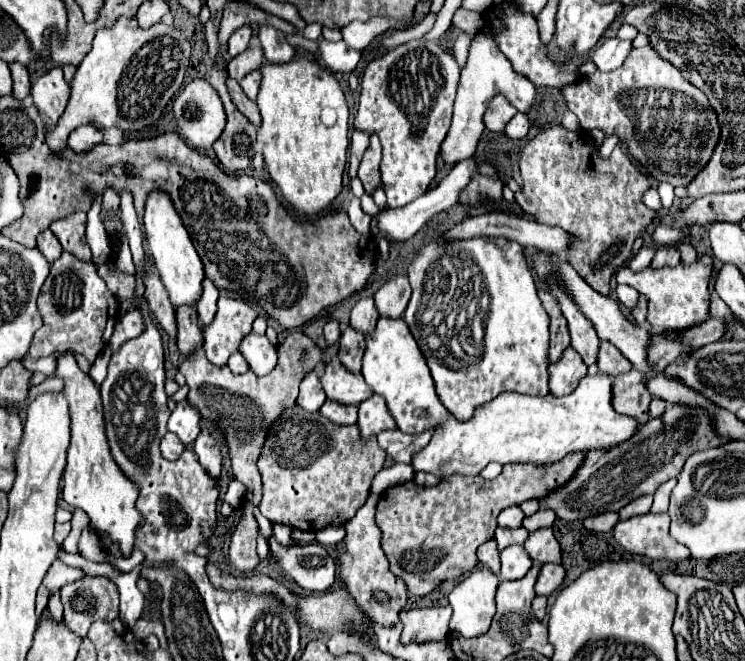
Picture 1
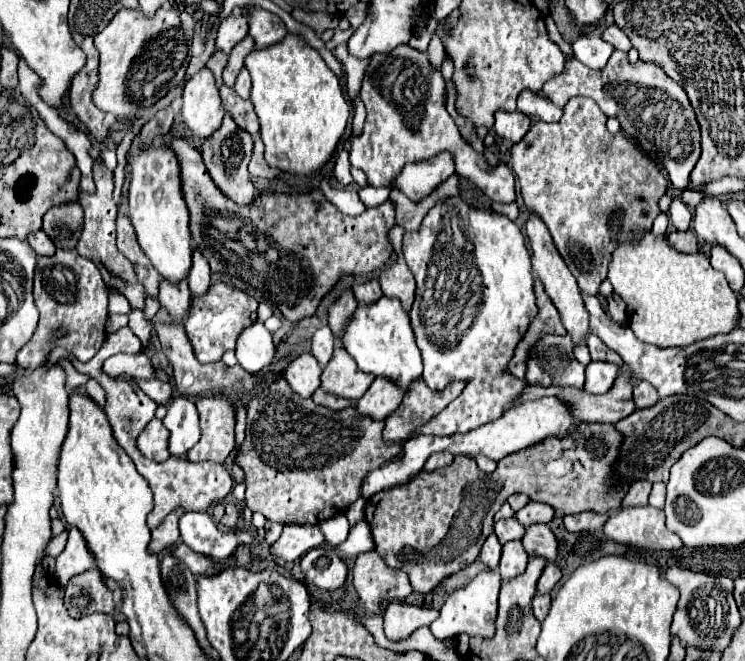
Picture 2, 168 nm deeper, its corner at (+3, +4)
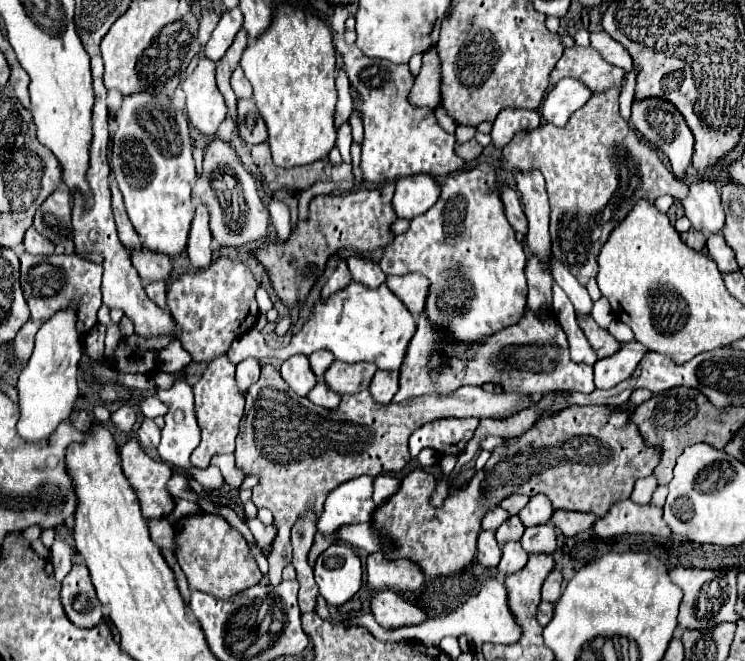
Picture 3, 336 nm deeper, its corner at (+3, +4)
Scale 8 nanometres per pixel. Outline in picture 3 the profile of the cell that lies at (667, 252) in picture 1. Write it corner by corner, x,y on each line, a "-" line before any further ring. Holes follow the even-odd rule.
689,229
687,233
681,235
681,239
695,251
701,251
705,247
705,235
701,231
695,231
695,229

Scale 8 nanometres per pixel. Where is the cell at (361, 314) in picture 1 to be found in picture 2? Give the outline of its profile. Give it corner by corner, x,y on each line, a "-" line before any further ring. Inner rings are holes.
377,281
357,283
357,285
353,285
353,293
355,293
357,303
363,303
363,305
371,305
373,301
381,299
381,287

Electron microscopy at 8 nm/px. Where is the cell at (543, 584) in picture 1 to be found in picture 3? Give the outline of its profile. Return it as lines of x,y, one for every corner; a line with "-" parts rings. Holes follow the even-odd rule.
551,571
543,583
543,589
541,589
541,595
543,595
543,601
551,601
551,603
557,603
561,599
561,573
559,571

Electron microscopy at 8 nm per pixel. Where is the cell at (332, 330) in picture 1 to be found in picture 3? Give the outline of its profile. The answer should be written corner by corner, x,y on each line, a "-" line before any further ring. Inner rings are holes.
317,351
313,355
309,355
311,361
311,369
317,377
323,377
323,373
329,369
329,365
333,363
333,355
329,351

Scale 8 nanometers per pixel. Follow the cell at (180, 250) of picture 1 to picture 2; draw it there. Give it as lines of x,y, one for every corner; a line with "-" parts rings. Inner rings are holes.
155,139
141,155
131,159
131,187
129,187
129,211
131,223
137,231
137,239
153,267
165,281
181,281
189,275
193,261
189,211
181,195
179,163
175,153
165,141

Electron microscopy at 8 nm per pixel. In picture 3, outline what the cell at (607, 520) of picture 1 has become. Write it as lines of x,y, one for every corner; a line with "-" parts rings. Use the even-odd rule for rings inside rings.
555,511
551,515
551,523
565,535
565,537
573,537
577,533
583,533
585,529
593,527
597,515
593,513
577,513
577,511

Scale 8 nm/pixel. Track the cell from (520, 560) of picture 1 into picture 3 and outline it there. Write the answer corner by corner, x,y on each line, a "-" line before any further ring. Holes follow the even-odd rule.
507,543
503,545
503,555
501,555
501,563
497,565
497,569
503,573
503,575
511,575
511,573
517,573
525,567
527,563
527,553
523,551
523,547
519,543

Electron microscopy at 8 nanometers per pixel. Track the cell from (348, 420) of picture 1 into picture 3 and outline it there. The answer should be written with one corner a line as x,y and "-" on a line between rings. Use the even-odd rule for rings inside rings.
317,381
317,385
309,391
307,397
309,397
309,401
313,401
315,405
321,405
325,409
335,409
341,401
341,397
335,391
331,391
323,381

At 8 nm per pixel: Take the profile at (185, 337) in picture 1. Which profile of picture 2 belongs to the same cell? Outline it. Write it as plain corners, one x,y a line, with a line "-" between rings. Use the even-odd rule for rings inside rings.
161,281
159,285
159,303
169,311
173,323
183,323
189,311
189,299
191,291
187,281
181,281
179,285
173,285
169,281

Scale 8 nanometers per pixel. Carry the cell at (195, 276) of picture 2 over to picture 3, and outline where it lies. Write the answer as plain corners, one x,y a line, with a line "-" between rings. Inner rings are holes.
199,203
187,241
187,255
195,269
203,269
211,263
211,241
213,237
209,229
209,209

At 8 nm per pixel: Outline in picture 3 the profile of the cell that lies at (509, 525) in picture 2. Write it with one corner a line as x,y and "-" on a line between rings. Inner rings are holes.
509,517
499,529
497,529
497,541
499,545
505,545
507,541
519,541
521,533
525,531
519,517

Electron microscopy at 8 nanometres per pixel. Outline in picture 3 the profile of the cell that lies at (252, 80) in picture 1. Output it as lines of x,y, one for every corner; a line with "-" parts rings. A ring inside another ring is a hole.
237,67
231,75
231,87
235,91
235,95
241,99
241,97
251,97
251,85
247,81
247,77
243,75
243,69

